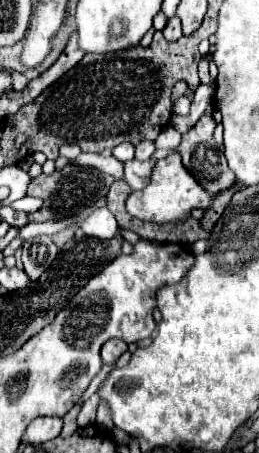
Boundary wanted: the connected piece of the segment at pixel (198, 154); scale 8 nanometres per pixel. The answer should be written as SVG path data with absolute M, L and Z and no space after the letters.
M202 115L198 123L184 133L182 143L178 145L178 153L182 155L184 167L210 193L210 197L216 197L218 193L230 189L236 181L232 171L216 169L216 165L220 165L220 155L212 139L214 125L216 121L212 117Z

